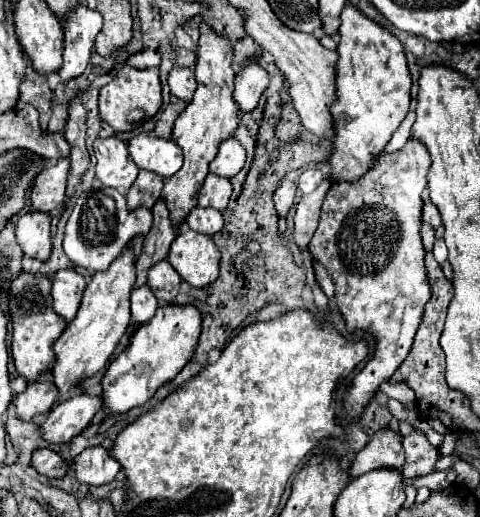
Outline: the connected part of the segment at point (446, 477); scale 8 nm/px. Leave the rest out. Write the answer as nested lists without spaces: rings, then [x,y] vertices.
[[[452,468],[436,471],[433,474],[429,474],[420,478],[404,478],[403,486],[404,488],[408,488],[408,486],[414,486],[414,488],[418,489],[421,487],[429,488],[430,490],[442,490],[452,484],[455,483],[456,473]]]

